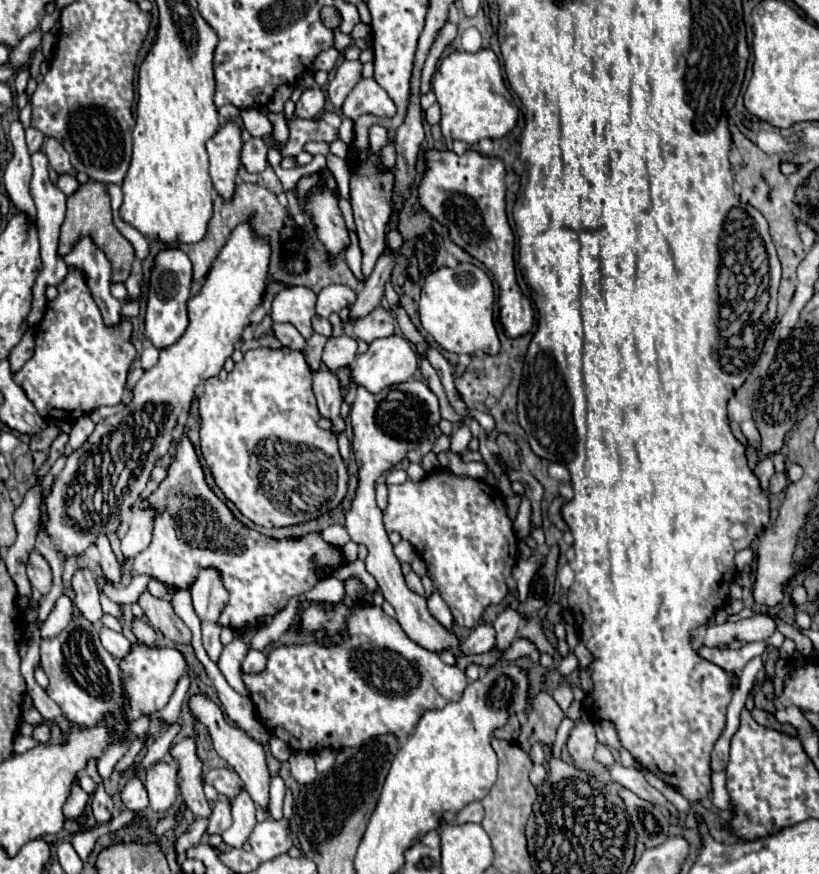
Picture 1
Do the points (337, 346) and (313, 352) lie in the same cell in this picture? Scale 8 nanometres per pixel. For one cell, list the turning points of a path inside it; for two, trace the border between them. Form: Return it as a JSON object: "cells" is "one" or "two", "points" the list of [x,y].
{"cells":"two","points":[[322,365],[321,358],[323,355],[324,347],[328,342],[328,338]]}

